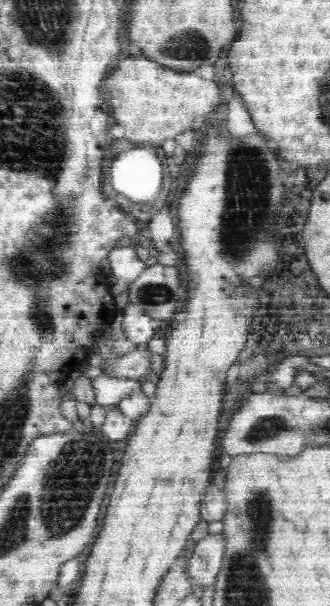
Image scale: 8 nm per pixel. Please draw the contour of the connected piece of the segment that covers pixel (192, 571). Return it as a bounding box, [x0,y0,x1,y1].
[187,533,225,587]

